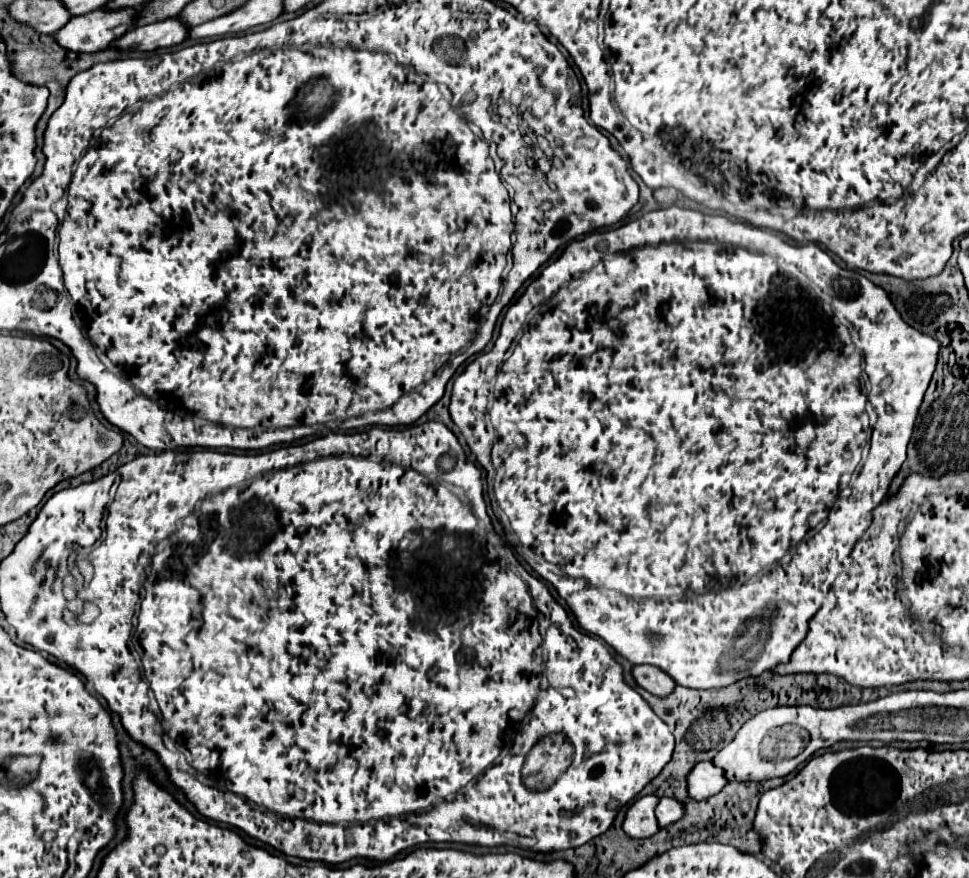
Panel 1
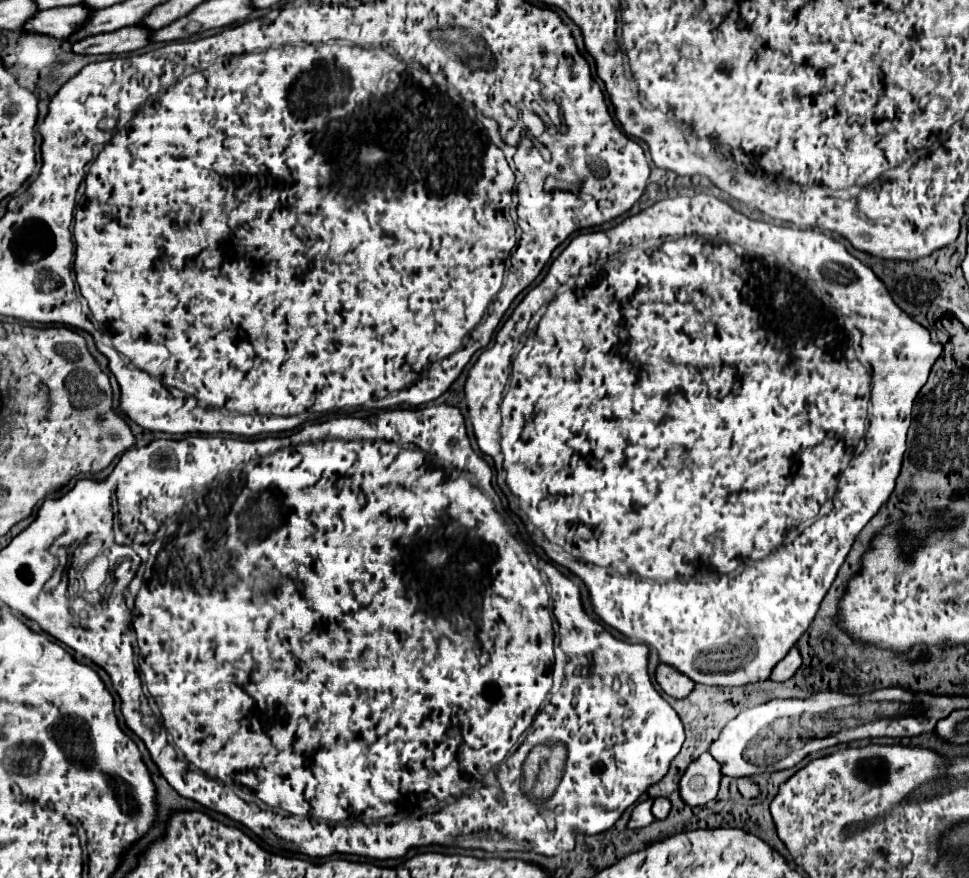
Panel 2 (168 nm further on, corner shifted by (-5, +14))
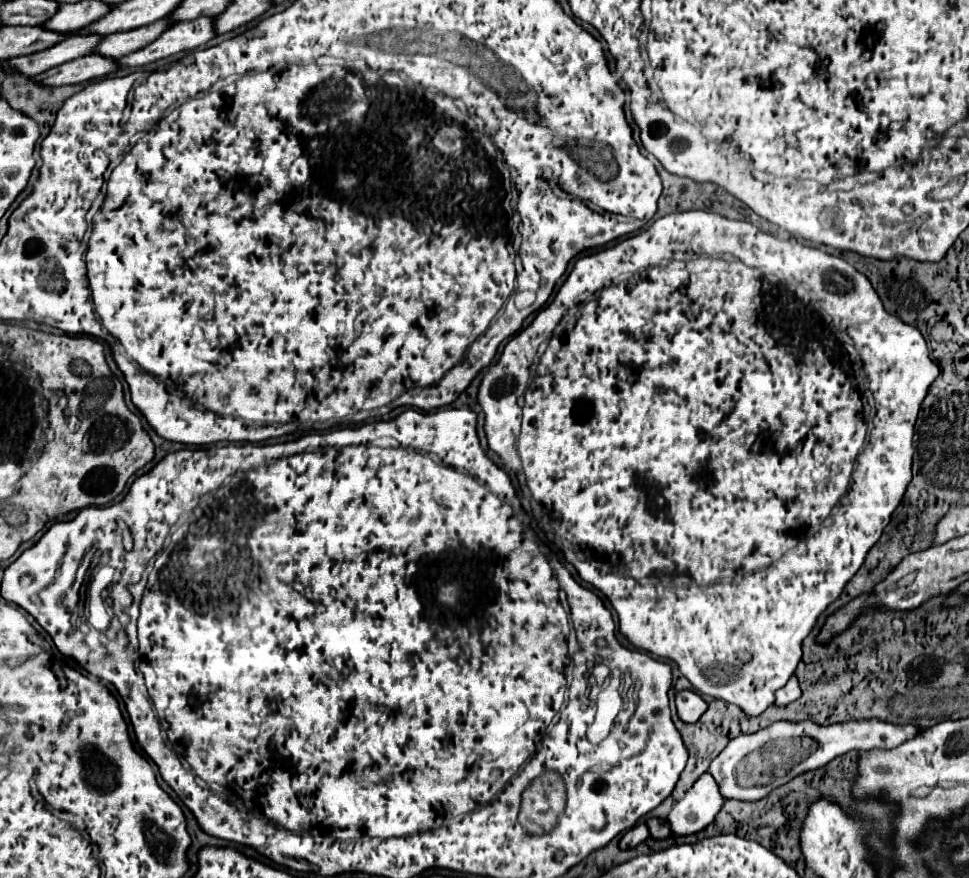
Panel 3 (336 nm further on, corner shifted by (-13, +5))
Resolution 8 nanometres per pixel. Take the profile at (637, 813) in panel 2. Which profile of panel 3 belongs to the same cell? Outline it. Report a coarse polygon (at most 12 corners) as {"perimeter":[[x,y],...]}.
{"perimeter":[[638,823],[624,833],[618,847],[630,849],[648,839],[648,827]]}

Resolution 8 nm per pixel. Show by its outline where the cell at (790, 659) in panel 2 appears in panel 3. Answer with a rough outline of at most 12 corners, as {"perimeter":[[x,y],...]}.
{"perimeter":[[796,677],[776,691],[778,707],[790,705],[800,697]]}

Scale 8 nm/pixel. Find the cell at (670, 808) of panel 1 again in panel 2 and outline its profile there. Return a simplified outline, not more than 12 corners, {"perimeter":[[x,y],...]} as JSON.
{"perimeter":[[656,798],[652,814],[658,820],[670,814],[672,802]]}

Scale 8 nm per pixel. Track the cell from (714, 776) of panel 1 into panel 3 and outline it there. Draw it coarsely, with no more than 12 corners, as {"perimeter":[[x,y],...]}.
{"perimeter":[[704,773],[668,813],[672,835],[702,831],[724,799]]}

